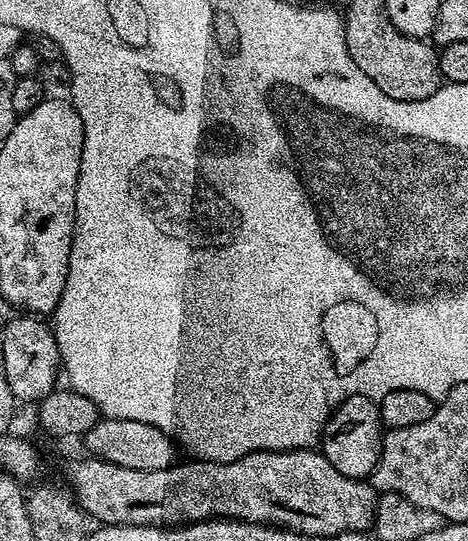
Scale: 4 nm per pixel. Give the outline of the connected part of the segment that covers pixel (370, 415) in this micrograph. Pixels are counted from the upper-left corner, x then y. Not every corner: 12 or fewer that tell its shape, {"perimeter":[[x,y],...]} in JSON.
{"perimeter":[[373,396],[338,404],[320,451],[340,471],[369,478],[384,426]]}

